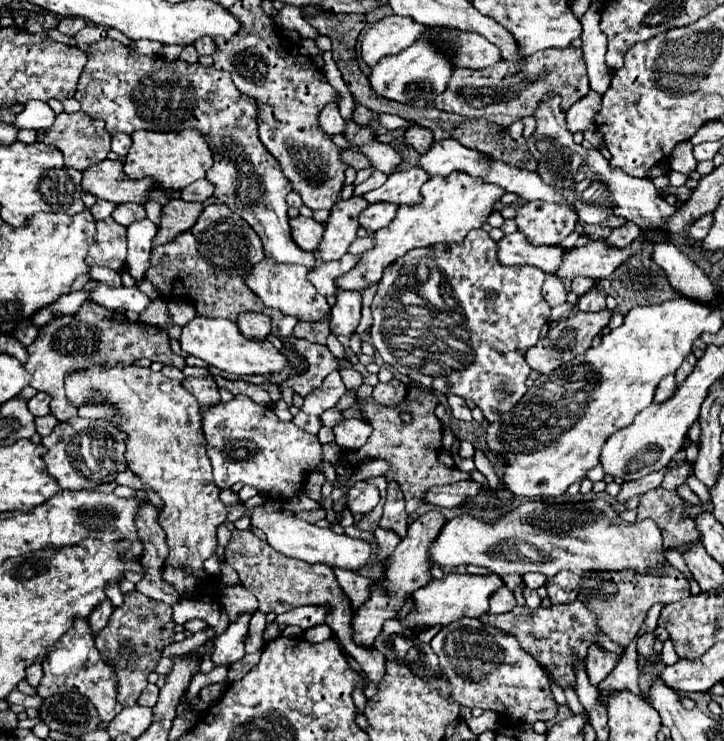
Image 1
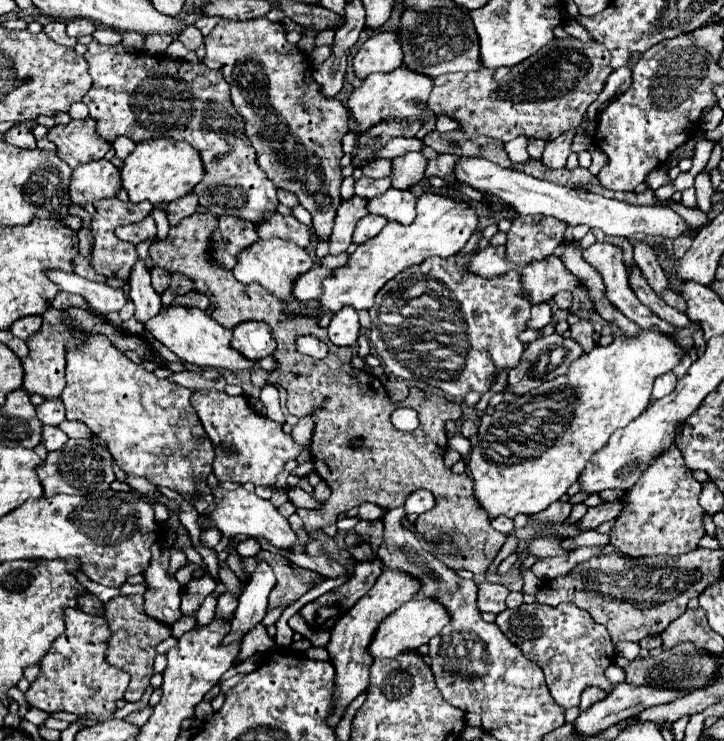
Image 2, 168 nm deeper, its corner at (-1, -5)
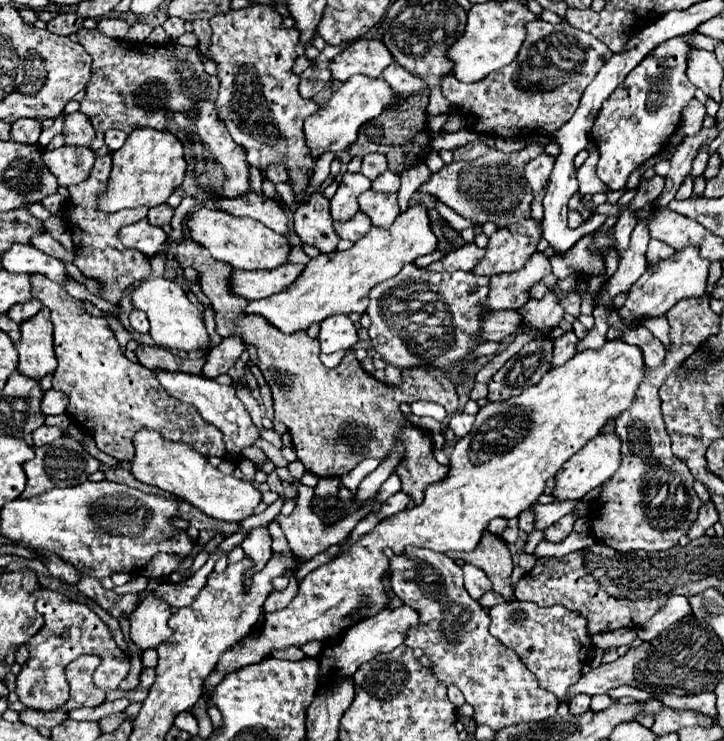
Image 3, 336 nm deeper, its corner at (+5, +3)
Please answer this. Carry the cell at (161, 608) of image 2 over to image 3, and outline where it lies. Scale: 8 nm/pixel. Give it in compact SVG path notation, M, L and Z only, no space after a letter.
M145 590L143 600L129 616L131 620L131 640L141 648L157 648L171 636L167 620L171 618L171 606L155 594L155 590Z

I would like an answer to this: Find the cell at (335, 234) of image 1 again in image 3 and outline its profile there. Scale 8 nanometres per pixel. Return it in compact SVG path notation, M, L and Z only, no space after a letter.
M345 172L335 196L331 198L331 216L333 222L347 222L359 210L357 196L371 188L371 180L363 174L349 174Z

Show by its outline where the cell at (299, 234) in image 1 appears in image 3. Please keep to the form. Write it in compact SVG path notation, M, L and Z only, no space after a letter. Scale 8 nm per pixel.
M251 192L249 196L239 196L239 198L223 198L217 204L221 210L241 216L241 218L253 218L267 228L279 232L279 234L289 234L289 214L287 210L275 202L273 198L267 198L263 194Z

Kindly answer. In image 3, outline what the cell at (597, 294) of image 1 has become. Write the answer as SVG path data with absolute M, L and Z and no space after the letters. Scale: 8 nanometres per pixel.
M565 332L563 336L555 338L555 352L553 352L553 360L551 360L551 366L561 366L565 364L569 358L573 358L577 354L577 342L579 338L575 336L575 332Z

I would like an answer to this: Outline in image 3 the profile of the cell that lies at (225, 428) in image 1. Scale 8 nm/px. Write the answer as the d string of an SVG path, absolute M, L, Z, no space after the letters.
M157 372L159 376L159 382L161 386L171 394L175 396L177 400L181 402L187 402L191 406L197 408L197 412L201 414L201 418L215 426L217 430L221 430L223 434L223 442L225 442L225 462L231 462L231 464L239 464L243 460L243 450L249 448L249 446L255 446L257 440L261 440L261 434L259 434L259 428L253 424L247 408L241 404L241 400L237 398L233 386L221 386L217 384L215 380L209 380L205 376L193 376L193 374L183 374L183 372Z

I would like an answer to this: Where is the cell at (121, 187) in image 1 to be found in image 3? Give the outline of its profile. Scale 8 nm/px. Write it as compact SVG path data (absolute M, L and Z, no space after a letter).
M61 146L43 154L45 164L57 176L59 186L81 184L89 178L97 154L87 146Z

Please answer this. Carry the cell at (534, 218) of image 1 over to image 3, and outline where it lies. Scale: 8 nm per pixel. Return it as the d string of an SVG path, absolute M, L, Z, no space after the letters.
M535 218L521 220L507 228L499 228L487 244L487 254L473 268L473 272L481 276L493 276L501 272L517 272L521 270L529 256L537 252L537 244L543 238L541 222Z

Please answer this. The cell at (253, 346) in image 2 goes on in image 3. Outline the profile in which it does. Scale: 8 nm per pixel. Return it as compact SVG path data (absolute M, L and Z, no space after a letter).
M239 334L223 338L221 344L217 344L215 348L209 350L203 376L215 378L219 374L225 374L245 350L247 350L247 342Z

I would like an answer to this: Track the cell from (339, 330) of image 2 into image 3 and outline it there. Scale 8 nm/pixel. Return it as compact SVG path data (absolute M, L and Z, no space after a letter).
M341 314L341 316L329 316L329 320L321 322L319 340L321 340L321 350L325 354L331 354L337 350L351 348L359 338L349 316Z

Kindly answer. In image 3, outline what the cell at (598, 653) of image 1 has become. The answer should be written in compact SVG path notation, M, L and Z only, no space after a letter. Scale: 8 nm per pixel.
M577 694L577 696L569 702L571 714L581 714L581 712L589 710L589 706L591 706L591 698L589 698L589 696L583 696L583 694Z

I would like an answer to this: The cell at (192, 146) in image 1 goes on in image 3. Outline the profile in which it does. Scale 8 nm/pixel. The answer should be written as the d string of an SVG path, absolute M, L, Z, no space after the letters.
M135 128L125 144L113 152L113 168L109 176L109 190L99 198L99 208L117 212L123 208L157 206L163 204L171 192L183 182L185 158L183 146L175 134L155 128Z

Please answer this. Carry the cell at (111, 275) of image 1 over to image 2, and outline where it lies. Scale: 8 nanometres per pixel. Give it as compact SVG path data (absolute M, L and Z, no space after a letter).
M81 254L75 256L73 272L79 274L79 276L83 276L83 278L87 278L87 280L93 280L93 282L105 282L105 278L99 276L99 274L95 274L95 272L93 272L93 266L89 264L89 260L87 260L85 256L81 256Z

